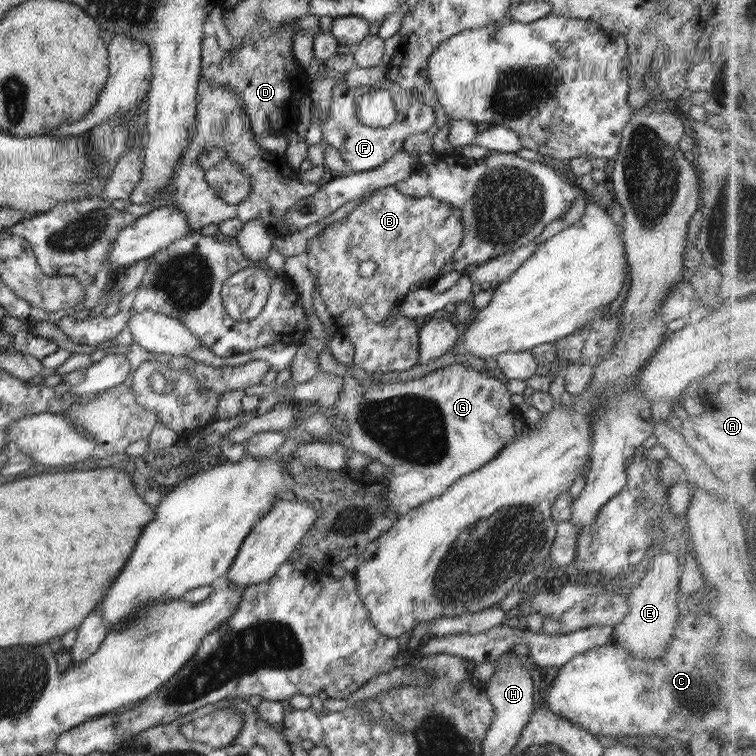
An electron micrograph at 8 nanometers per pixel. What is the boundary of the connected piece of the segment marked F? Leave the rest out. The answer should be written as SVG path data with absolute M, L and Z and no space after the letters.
M387 77L370 87L371 90L388 90L392 93L396 119L388 128L369 128L361 124L357 116L357 100L366 88L348 88L347 84L338 82L333 86L330 113L322 126L323 141L335 148L344 157L352 172L374 171L382 166L389 158L403 150L403 144L408 137L430 130L434 127L435 111L432 106L424 104L420 92L412 92L399 84L388 80Z

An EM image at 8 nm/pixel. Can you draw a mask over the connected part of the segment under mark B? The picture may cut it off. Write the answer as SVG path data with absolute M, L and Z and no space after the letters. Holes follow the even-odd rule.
M395 186L381 188L370 193L368 199L359 202L348 217L333 222L324 232L310 238L305 268L318 282L317 291L331 315L338 316L350 307L357 306L370 320L382 323L392 307L402 302L410 291L434 283L442 268L452 262L463 234L459 209L431 196L406 196ZM366 260L372 260L378 267L373 276L362 277L358 272L360 264Z

